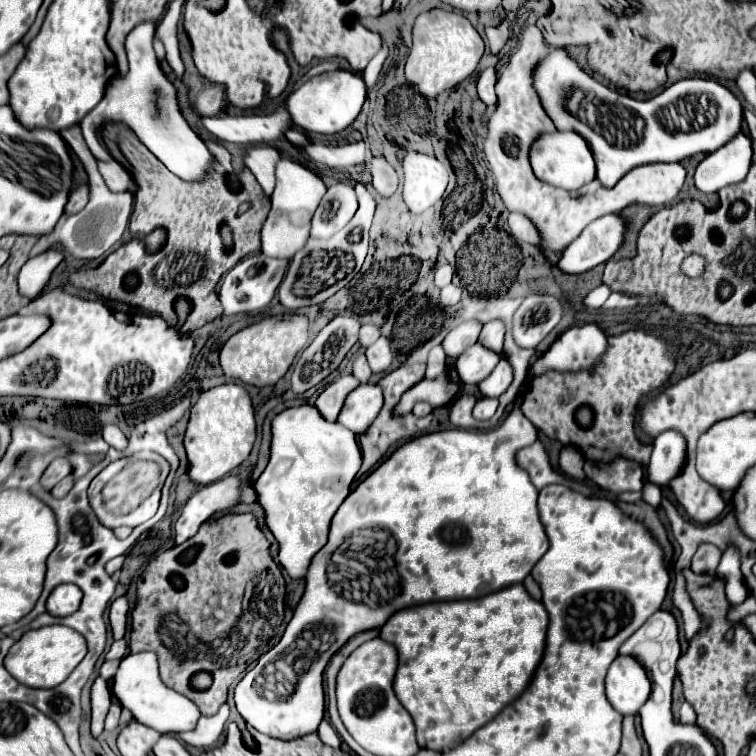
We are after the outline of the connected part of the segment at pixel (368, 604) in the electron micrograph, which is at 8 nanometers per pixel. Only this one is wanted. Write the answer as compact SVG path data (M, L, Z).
M517 398L513 412L507 416L507 422L497 426L495 430L489 432L469 432L469 430L447 430L447 432L433 432L433 434L423 434L419 438L413 438L411 442L403 444L401 448L397 448L383 464L379 464L377 470L373 470L347 498L345 502L339 506L337 514L333 516L333 522L329 529L329 544L323 546L311 560L311 566L307 570L307 586L305 586L305 594L301 598L301 602L297 604L291 622L287 624L287 630L283 634L283 638L279 640L279 644L265 652L259 660L257 666L245 674L245 678L237 684L235 688L235 704L239 714L245 718L247 724L251 724L255 730L273 736L273 738L281 738L281 740L293 740L305 734L311 734L317 730L317 726L323 720L325 714L325 692L323 692L323 672L329 664L329 660L359 632L365 630L373 630L373 628L381 628L395 612L411 608L411 606L419 606L419 604L429 604L429 602L449 602L449 600L467 600L467 598L481 598L487 596L491 592L503 590L511 584L519 584L525 580L525 576L531 572L531 568L537 564L537 560L549 550L549 538L545 534L545 528L539 520L539 512L537 512L537 496L539 490L533 486L527 470L523 470L517 462L515 462L515 452L523 446L533 444L537 440L537 428L521 414L519 410L521 398Z

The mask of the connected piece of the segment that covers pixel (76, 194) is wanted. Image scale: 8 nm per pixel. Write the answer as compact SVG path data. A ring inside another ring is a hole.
M79 184L79 188L75 188L69 196L69 202L65 206L65 214L75 214L79 212L85 204L89 202L89 184Z

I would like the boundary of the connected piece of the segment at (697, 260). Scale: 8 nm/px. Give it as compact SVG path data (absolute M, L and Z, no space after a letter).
M693 256L681 264L681 272L689 278L701 278L705 274L705 266L707 266L707 260L703 256Z

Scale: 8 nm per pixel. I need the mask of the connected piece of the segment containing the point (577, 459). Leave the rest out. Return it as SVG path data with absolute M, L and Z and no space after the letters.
M565 446L565 448L561 450L559 464L561 464L561 470L563 470L565 474L569 474L569 476L573 476L573 478L579 478L579 480L585 478L583 468L581 468L581 466L583 466L583 460L581 460L581 456L579 456L579 452L577 452L575 448Z

